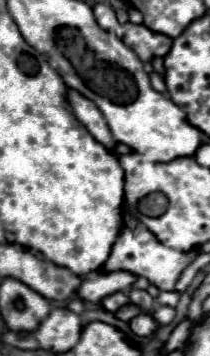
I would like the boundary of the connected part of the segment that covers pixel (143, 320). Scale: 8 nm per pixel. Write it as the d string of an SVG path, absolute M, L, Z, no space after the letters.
M139 314L139 316L135 316L131 322L129 322L129 328L133 330L133 334L137 334L137 336L149 336L149 334L153 334L153 330L155 330L155 320L149 316L149 314Z

